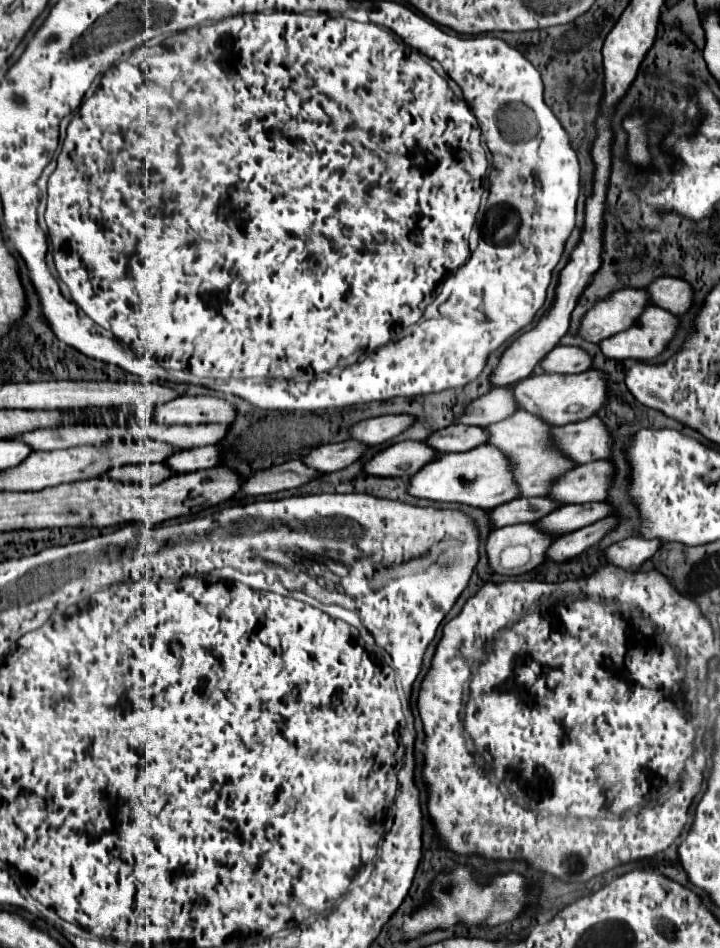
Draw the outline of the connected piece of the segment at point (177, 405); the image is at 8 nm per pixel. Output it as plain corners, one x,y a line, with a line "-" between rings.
181,396
169,404
153,408
155,422
161,424
231,424
237,416
233,404
215,396

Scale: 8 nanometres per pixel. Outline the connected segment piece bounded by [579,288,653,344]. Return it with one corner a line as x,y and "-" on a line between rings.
617,290
607,298
599,300
581,320
579,336
589,342
599,344
605,338
611,338
617,332
633,326
633,322
643,314
653,302
645,290

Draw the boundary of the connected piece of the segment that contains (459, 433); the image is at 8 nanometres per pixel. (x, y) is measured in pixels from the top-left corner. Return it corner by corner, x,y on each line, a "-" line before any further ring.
453,424
449,428
437,430
429,436
427,444
435,448
437,452
467,452
481,444
485,444
489,438
487,430
481,426
467,426
467,424

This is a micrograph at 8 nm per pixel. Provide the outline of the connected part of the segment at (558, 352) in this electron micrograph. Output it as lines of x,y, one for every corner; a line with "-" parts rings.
555,346
543,360
541,368
545,372
557,372
557,374
581,374
589,370
593,364
593,358
589,352
577,346

